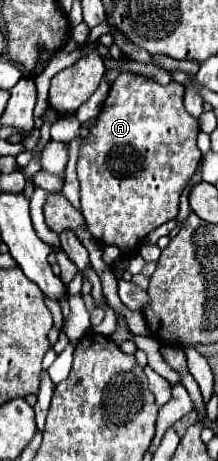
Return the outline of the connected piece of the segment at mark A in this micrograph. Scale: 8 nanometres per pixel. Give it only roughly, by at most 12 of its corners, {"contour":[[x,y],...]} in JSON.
{"contour":[[121,71],[79,143],[87,229],[135,251],[201,161],[185,87]]}

